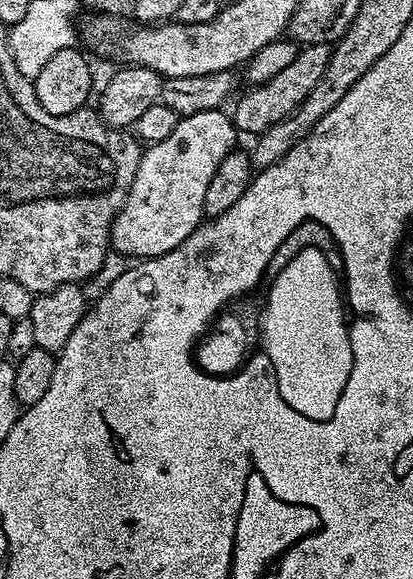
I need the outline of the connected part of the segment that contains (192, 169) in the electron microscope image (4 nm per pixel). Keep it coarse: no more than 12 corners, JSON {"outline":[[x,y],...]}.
{"outline":[[229,112],[179,117],[149,146],[110,249],[159,257],[204,220],[240,134]]}

